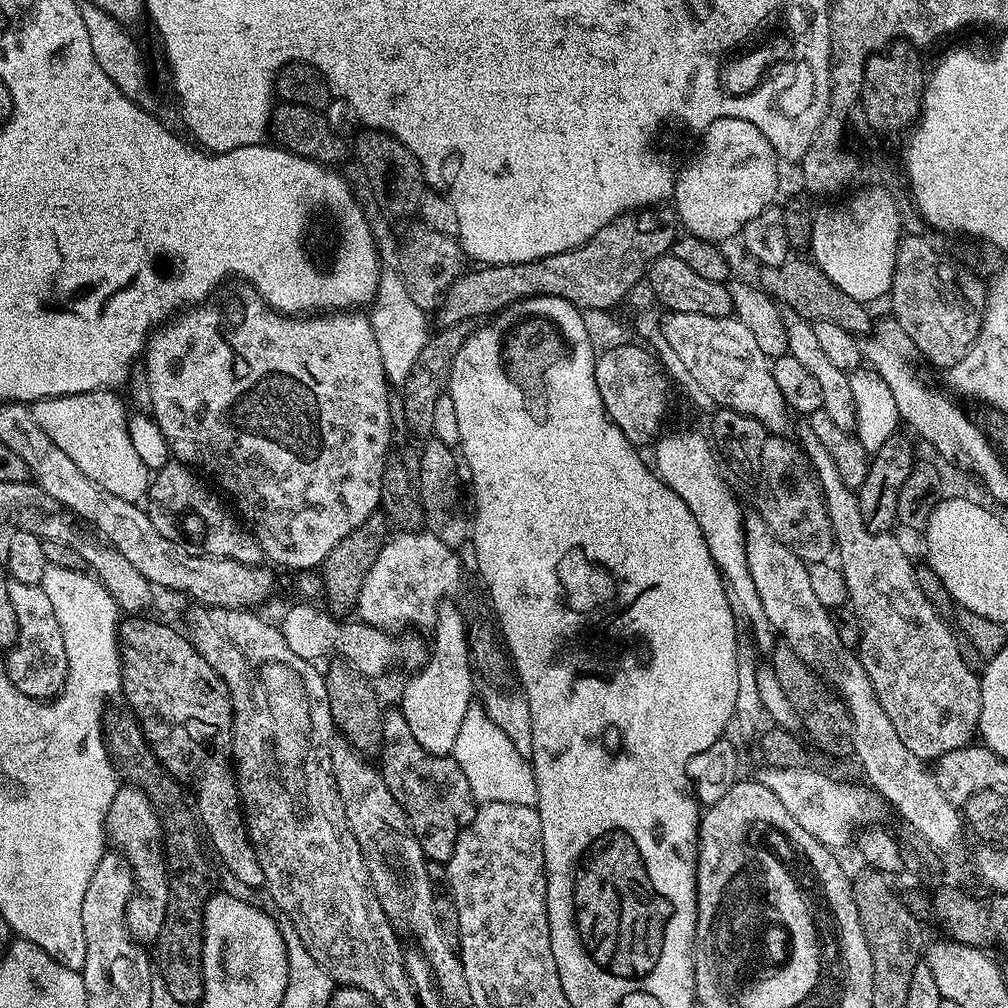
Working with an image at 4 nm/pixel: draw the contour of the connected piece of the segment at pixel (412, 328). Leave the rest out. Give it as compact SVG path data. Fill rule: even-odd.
M381 271L376 298L370 308L370 319L389 385L403 386L410 378L410 370L414 370L414 362L418 362L418 354L422 354L422 346L426 346L430 335L428 320L424 316L427 316L425 309L419 308L414 298L410 298L399 271Z

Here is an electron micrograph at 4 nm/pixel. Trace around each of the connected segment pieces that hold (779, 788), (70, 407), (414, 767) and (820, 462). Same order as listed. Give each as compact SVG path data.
M767 766L761 769L760 773L755 773L754 779L778 797L778 802L786 806L790 818L794 818L794 822L798 822L798 826L802 826L806 834L814 834L814 838L818 838L818 842L822 842L827 848L840 850L843 844L851 845L858 830L879 821L876 820L881 808L878 797L871 787L863 783L842 784L838 780L831 780L824 772L815 772L811 766L794 770Z
M101 390L99 392L83 392L77 396L61 396L51 400L41 400L35 405L34 415L38 426L70 456L74 466L86 474L94 483L100 484L102 490L114 494L118 498L126 498L133 502L140 502L147 497L148 485L150 483L150 470L134 454L134 446L130 435L130 416L124 413L124 404L116 397L117 393L112 390Z
M399 710L385 711L382 722L382 746L378 753L380 775L384 777L390 794L402 806L412 824L424 855L429 861L447 865L454 854L458 834L474 818L478 802L472 797L470 782L451 755L435 756L418 744L410 732L406 718Z
M806 422L800 424L799 445L820 485L820 493L824 496L824 505L832 523L832 535L838 556L840 552L838 567L848 587L847 603L858 618L858 655L870 678L870 686L874 688L874 694L882 704L882 710L886 710L895 733L902 740L902 746L906 746L910 754L922 761L935 762L950 750L969 747L980 726L979 675L968 669L968 664L956 645L957 633L950 627L949 621L947 624L940 617L943 615L926 598L926 594L918 590L916 568L908 557L907 550L895 540L892 532L872 532L864 525L859 495L850 486L846 486L846 482L842 482L842 476L834 465L834 460L827 453L826 446L815 437L813 428Z

